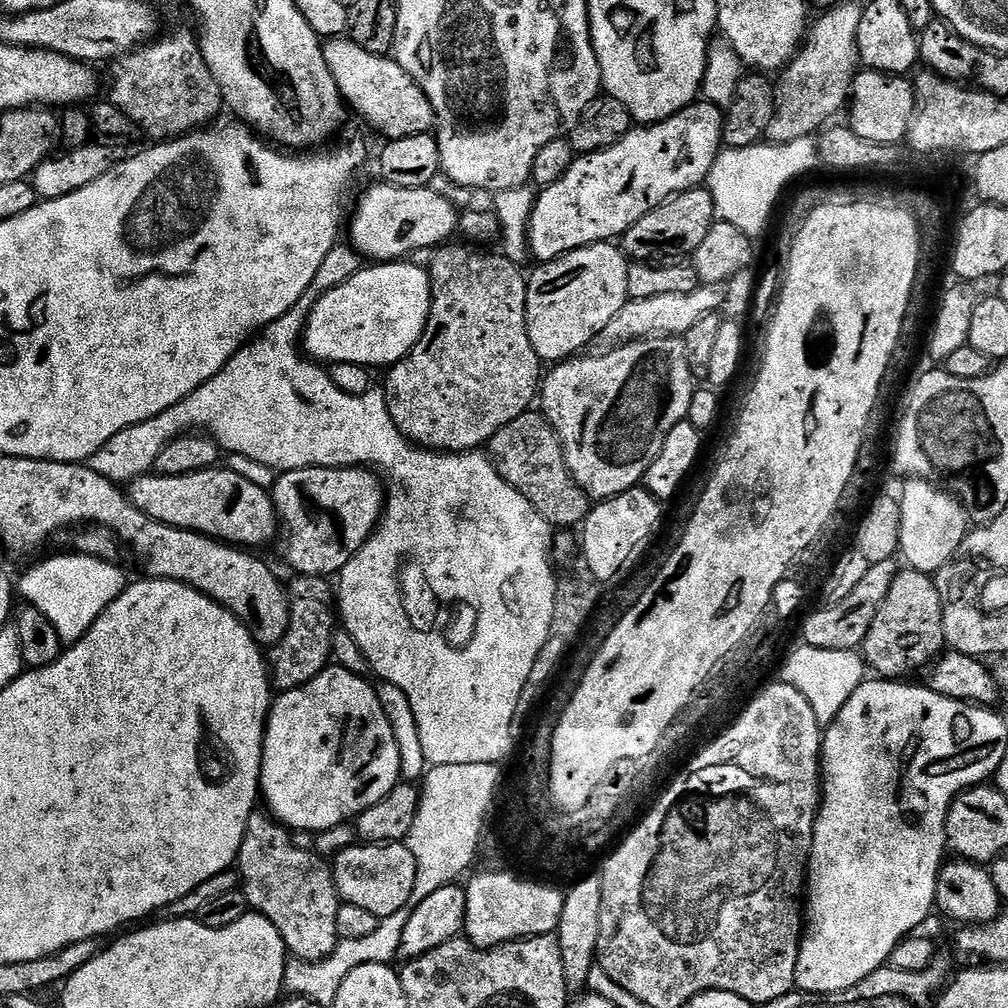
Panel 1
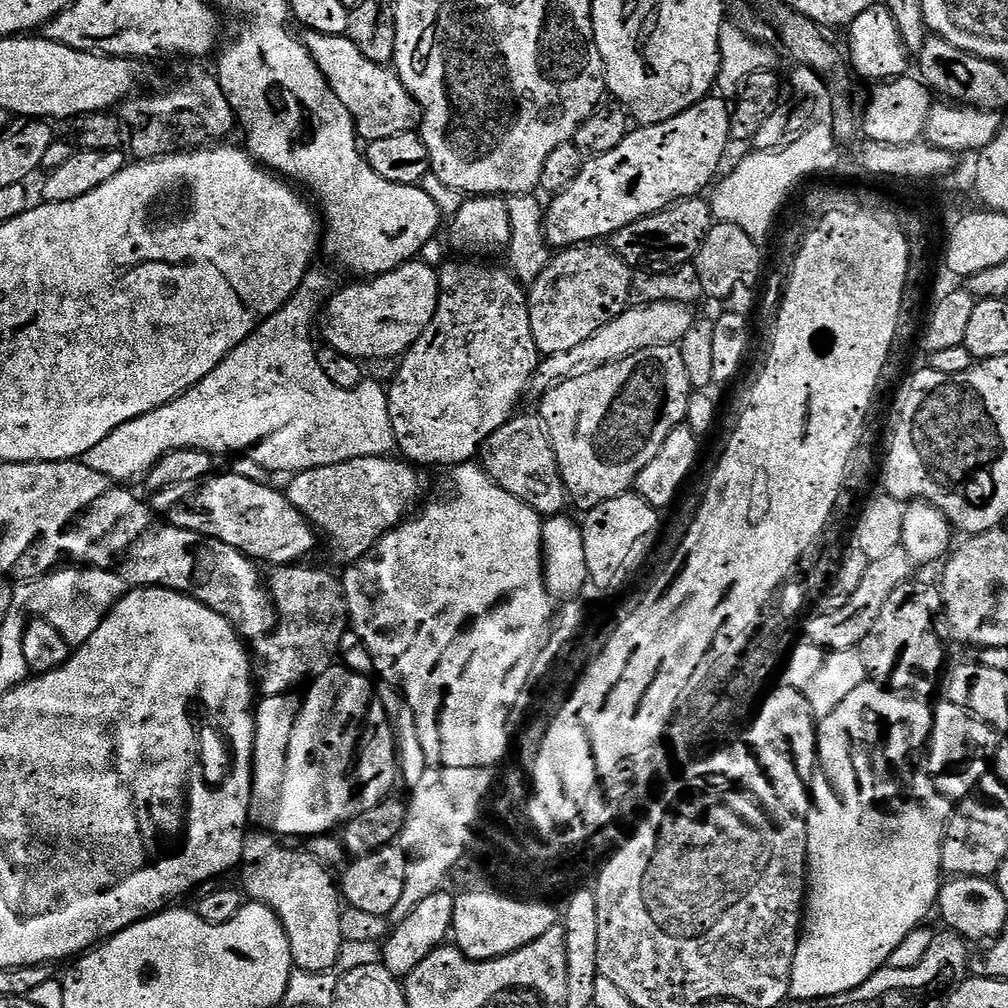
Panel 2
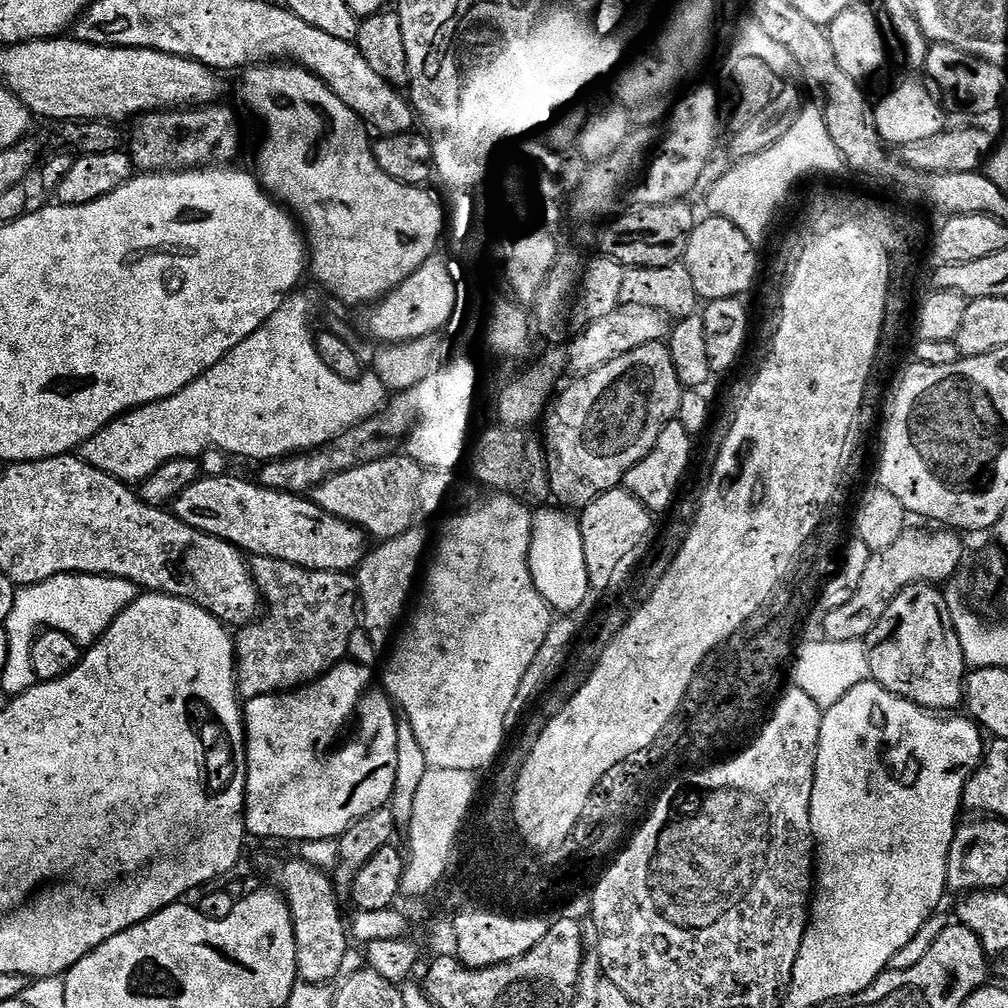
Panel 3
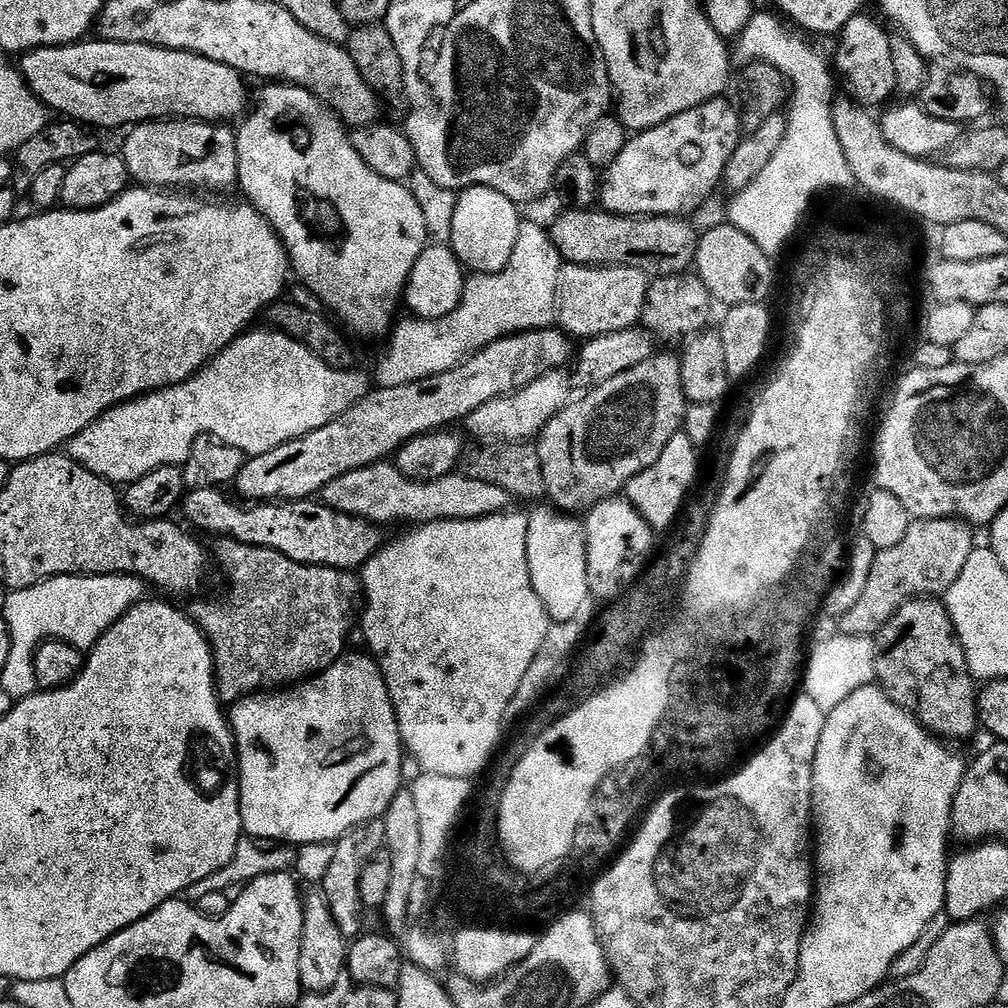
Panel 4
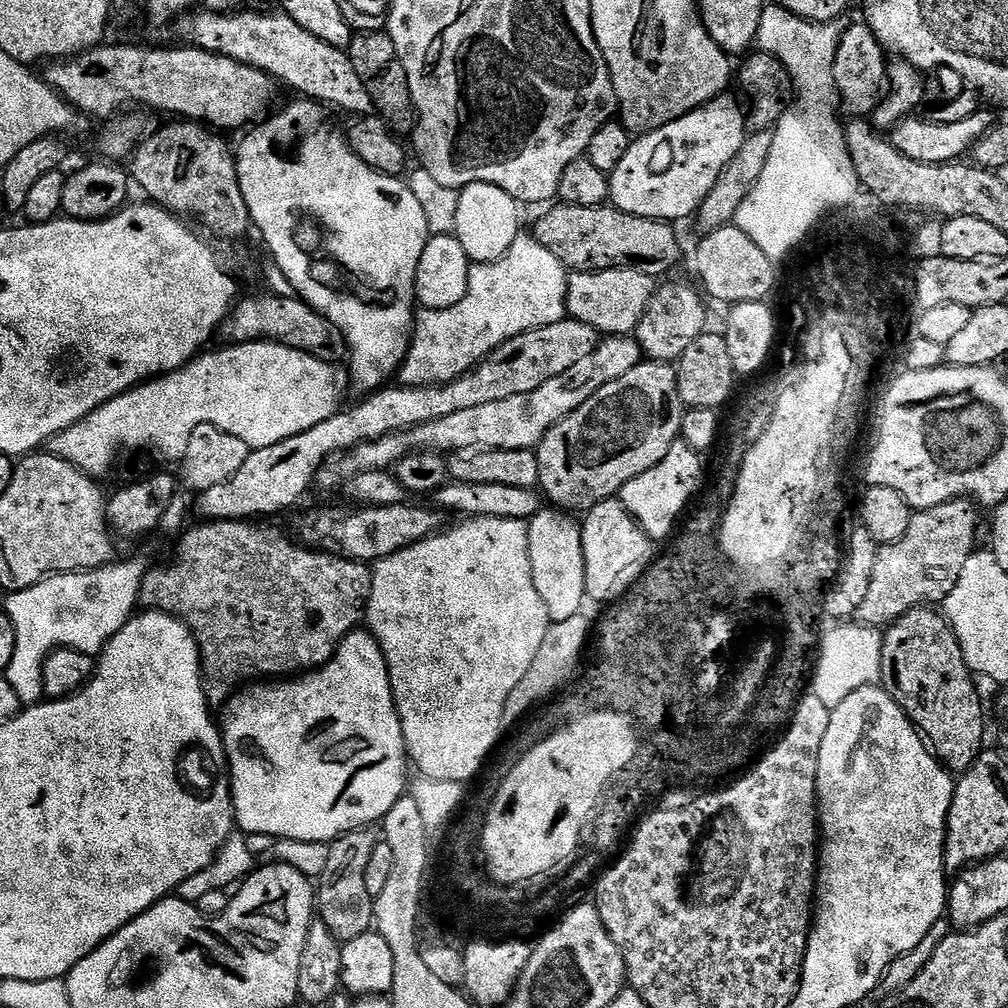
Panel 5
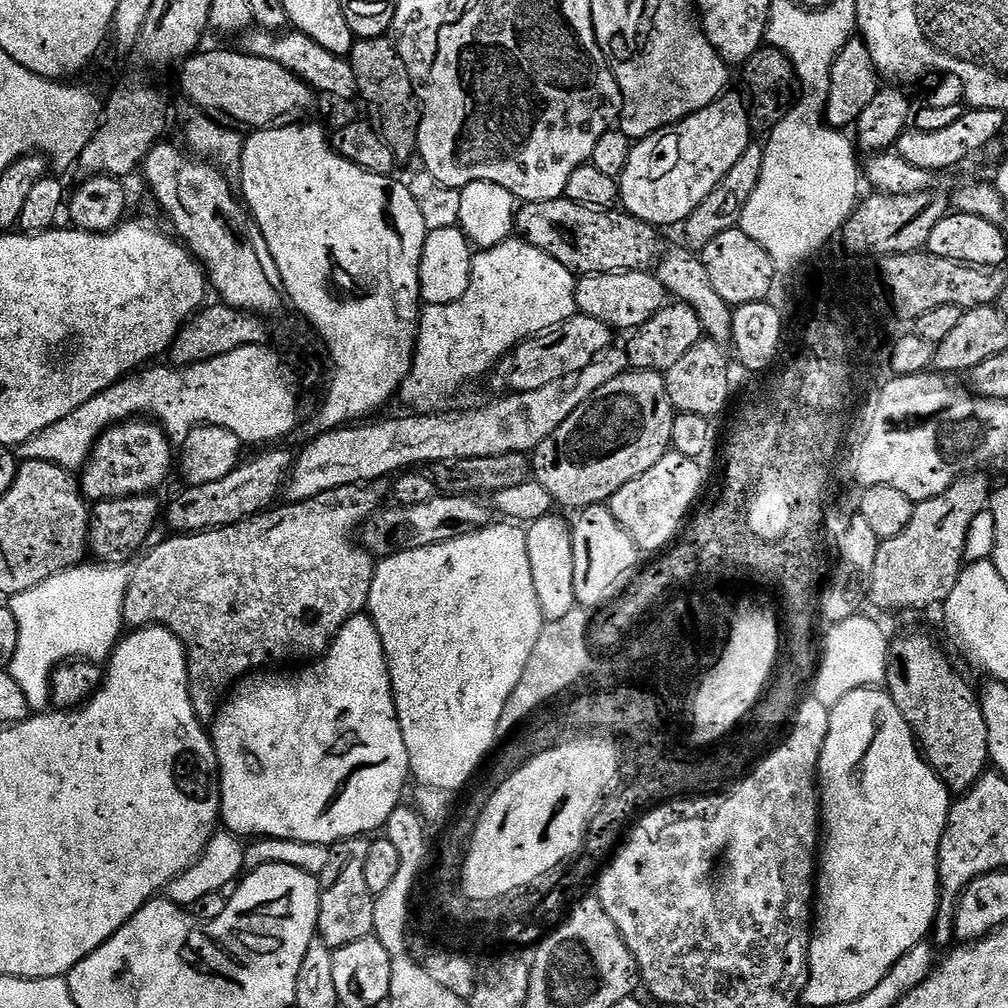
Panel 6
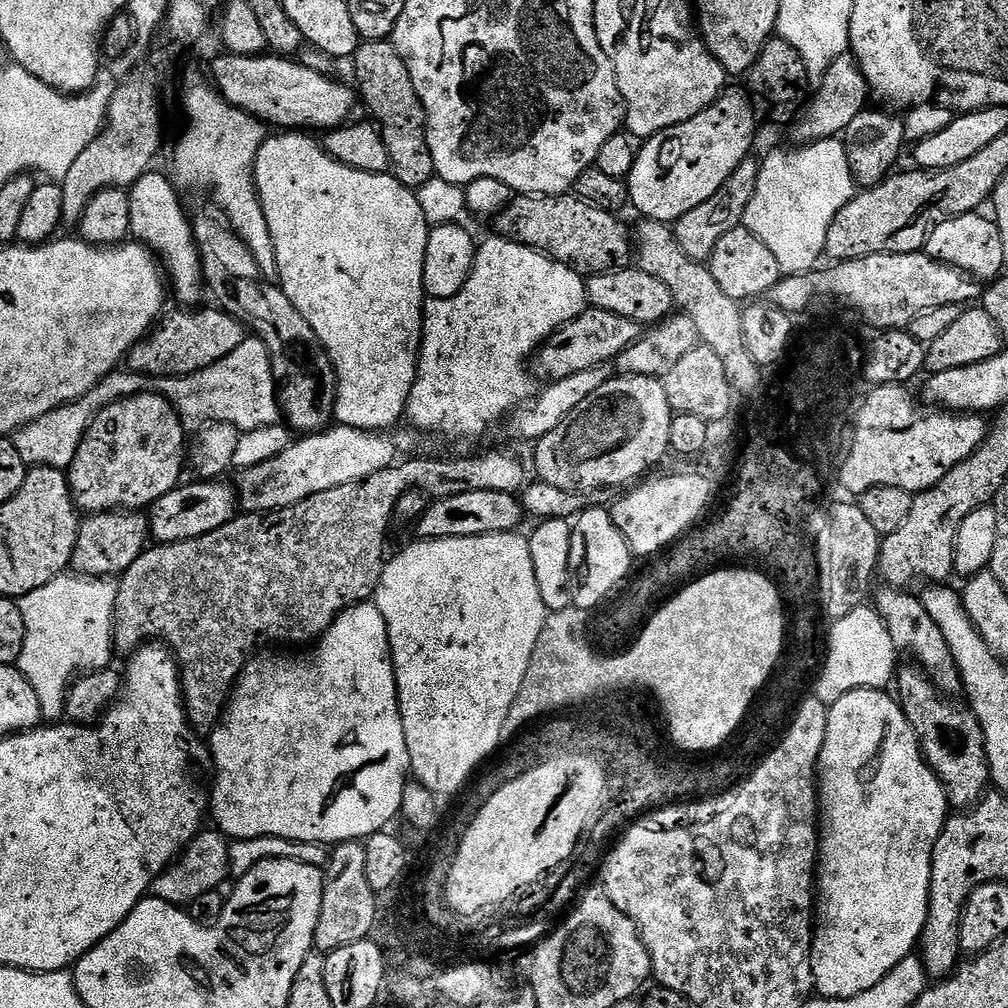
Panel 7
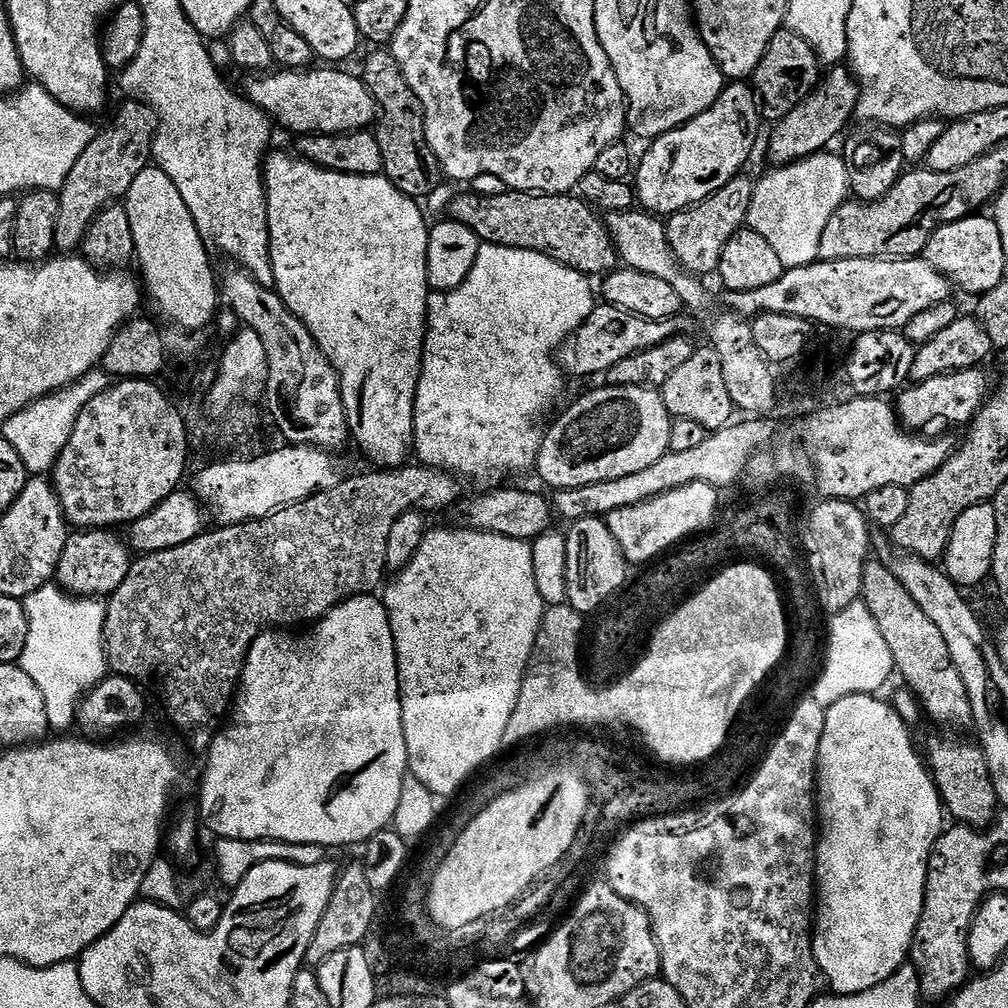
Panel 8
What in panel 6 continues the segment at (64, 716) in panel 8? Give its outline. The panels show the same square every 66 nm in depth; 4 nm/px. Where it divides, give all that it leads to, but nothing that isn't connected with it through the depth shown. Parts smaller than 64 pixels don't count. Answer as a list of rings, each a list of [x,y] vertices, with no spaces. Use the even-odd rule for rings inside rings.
[[[88,563],[54,574],[38,586],[11,597],[10,607],[18,622],[18,651],[7,671],[18,682],[18,690],[26,694],[33,713],[49,711],[52,673],[60,665],[107,661],[125,631],[124,599],[132,568],[128,564]]]

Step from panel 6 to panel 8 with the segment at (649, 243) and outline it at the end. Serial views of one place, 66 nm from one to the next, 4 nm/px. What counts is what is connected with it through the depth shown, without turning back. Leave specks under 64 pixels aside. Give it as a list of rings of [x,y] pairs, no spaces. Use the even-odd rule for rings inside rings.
[[[511,190],[497,196],[467,193],[457,193],[453,197],[448,214],[460,225],[474,230],[483,243],[534,250],[585,274],[607,274],[617,267],[618,253],[608,233],[607,223],[601,213],[575,194],[546,196],[538,192]]]

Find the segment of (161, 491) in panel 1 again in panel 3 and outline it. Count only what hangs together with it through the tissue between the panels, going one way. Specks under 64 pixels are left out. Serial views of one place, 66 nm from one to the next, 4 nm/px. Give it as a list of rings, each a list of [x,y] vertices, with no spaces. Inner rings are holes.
[[[225,474],[204,476],[187,484],[170,508],[186,526],[222,538],[249,557],[278,558],[315,572],[351,573],[359,569],[370,548],[369,537],[350,522],[326,514],[313,499],[303,499],[306,498],[295,492],[279,492],[259,482],[251,484]]]

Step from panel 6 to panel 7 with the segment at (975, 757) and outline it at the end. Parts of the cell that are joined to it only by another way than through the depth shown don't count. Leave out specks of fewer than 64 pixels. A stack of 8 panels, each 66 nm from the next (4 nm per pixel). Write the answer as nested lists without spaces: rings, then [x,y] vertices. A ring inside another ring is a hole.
[[[915,663],[901,667],[894,677],[895,695],[910,726],[916,731],[920,751],[929,768],[938,778],[948,799],[949,809],[973,808],[989,791],[992,772],[988,768],[988,755],[984,745],[982,726],[971,708],[953,702],[932,685],[923,668]]]

